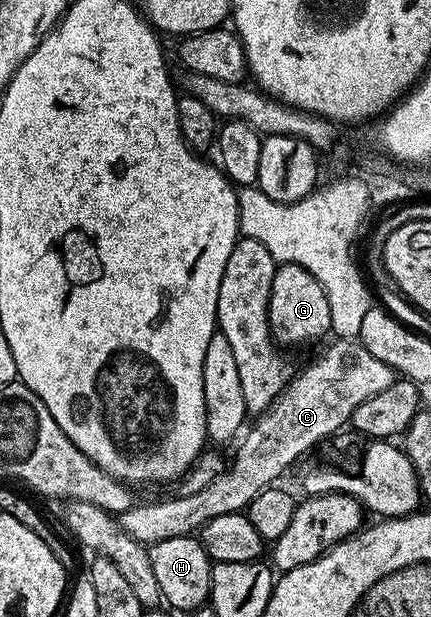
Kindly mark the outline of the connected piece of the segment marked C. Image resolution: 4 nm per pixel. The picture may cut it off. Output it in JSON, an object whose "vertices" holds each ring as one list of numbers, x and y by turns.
{"vertices":[[338,339,333,342,307,369,302,369,291,378,282,393,268,406,263,413,257,414,254,426,245,430,244,436,237,442,238,450,234,453,234,462,227,464,222,474,208,487,204,487,196,495,179,497,171,495,167,501,152,501,148,505,136,503,133,508,117,514,116,520,122,530,132,539,147,547,173,537,189,537,197,534,206,521,216,519,216,515,241,513,246,506,260,495,260,491,271,488,274,481,293,461,298,461,313,445,325,442,335,433,345,430,350,425,350,416,360,403,372,399,372,395,380,395,380,391,388,391,396,380,396,369,376,359,358,339]]}

